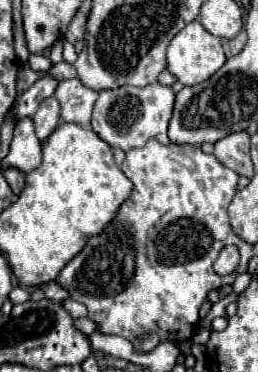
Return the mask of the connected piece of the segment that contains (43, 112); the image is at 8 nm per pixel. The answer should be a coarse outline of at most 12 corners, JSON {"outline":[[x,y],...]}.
{"outline":[[47,97],[33,115],[37,137],[49,137],[59,125],[59,101]]}

